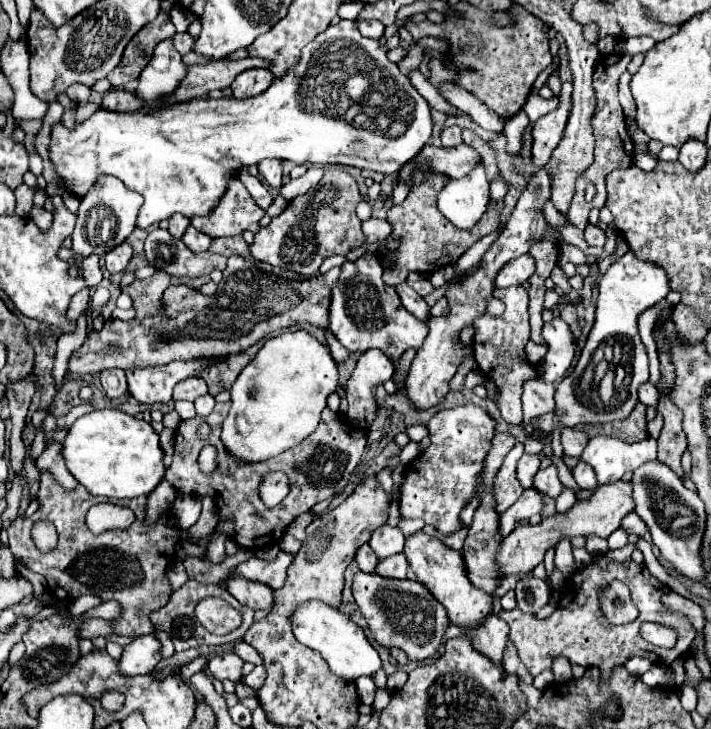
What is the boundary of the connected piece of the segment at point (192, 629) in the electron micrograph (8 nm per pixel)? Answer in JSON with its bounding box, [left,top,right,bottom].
[150,579,254,651]

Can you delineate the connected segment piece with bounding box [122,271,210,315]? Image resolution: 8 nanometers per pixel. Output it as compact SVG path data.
M156 271L152 277L142 279L142 281L134 281L128 287L122 287L124 293L128 293L134 299L134 309L136 315L154 315L160 311L162 307L162 293L168 285L188 285L192 289L200 289L200 285L204 285L206 281L210 281L208 277L198 277L198 279L178 279L174 275L166 275L166 271Z

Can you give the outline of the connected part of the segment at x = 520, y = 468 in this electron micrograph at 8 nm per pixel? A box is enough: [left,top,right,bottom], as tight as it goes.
[516,455,540,489]

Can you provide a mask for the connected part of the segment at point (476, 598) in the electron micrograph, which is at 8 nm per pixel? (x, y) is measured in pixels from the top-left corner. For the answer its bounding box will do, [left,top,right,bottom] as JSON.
[404,531,494,635]

